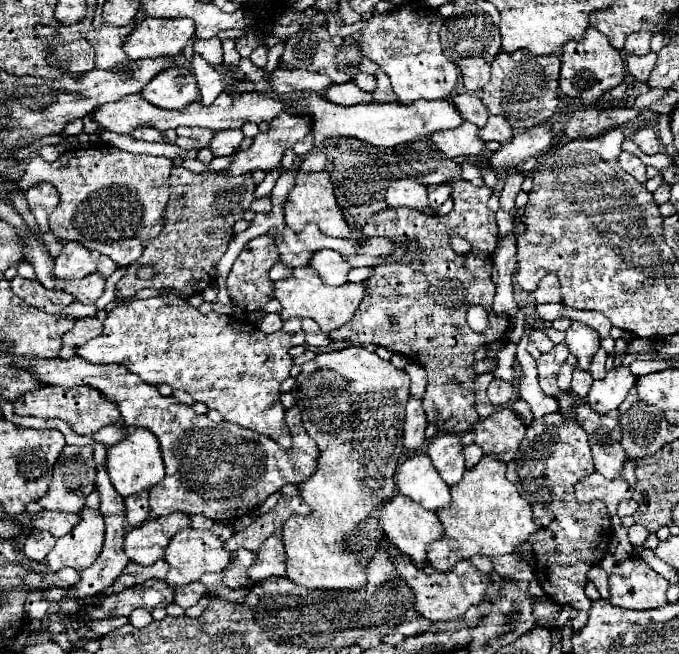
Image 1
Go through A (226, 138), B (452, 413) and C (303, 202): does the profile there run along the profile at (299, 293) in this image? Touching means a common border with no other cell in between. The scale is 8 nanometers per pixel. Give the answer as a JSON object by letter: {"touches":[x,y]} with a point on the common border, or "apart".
{"A":"apart","B":{"touches":[354,313]},"C":"apart"}

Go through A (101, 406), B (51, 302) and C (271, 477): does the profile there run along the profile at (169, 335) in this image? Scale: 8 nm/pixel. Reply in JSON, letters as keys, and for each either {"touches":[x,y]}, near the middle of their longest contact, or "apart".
{"A":"apart","B":"apart","C":{"touches":[266,434]}}

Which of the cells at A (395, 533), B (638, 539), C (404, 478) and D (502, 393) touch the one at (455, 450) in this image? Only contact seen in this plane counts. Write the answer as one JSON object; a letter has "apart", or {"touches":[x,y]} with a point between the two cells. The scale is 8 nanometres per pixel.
{"A":"apart","B":"apart","C":{"touches":[436,469]},"D":"apart"}

